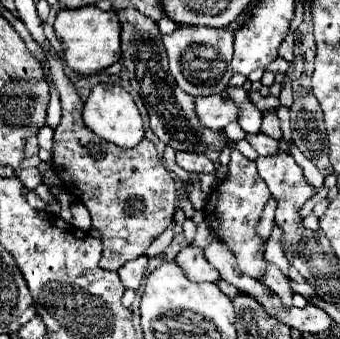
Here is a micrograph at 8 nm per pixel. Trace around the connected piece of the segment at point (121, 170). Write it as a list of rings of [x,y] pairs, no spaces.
[[[51,51],[47,65],[49,79],[55,83],[63,107],[61,123],[55,127],[51,167],[55,167],[55,173],[63,181],[65,189],[79,193],[79,199],[91,213],[93,227],[103,233],[103,255],[99,267],[117,271],[127,261],[141,257],[145,249],[169,227],[179,199],[177,185],[149,139],[143,139],[131,149],[123,149],[107,143],[87,129],[81,117],[83,101],[79,99],[71,79],[63,73],[59,55]]]

